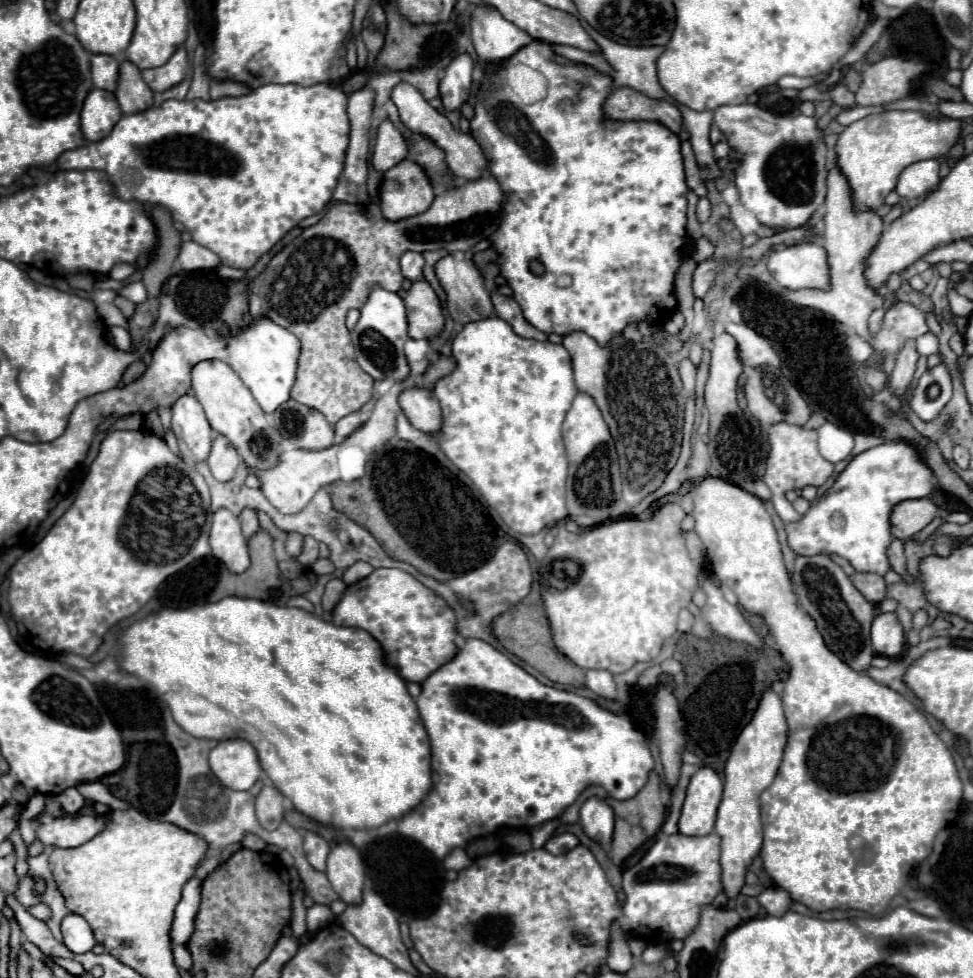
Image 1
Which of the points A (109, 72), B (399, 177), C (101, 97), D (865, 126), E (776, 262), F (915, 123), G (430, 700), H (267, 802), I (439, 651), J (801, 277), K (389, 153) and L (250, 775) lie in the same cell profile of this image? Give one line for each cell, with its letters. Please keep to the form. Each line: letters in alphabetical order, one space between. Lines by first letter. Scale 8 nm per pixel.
A
B
C
D F
E J
G
H
I
K
L

